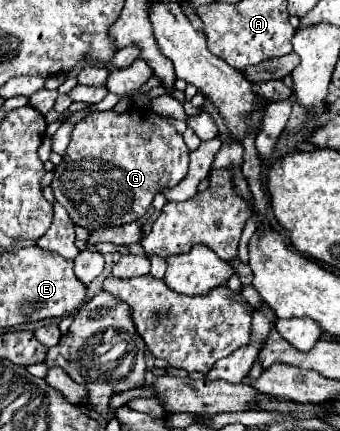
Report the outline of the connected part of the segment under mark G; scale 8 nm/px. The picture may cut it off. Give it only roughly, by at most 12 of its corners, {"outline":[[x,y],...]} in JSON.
{"outline":[[147,110],[91,112],[55,168],[87,230],[141,220],[189,148]]}

